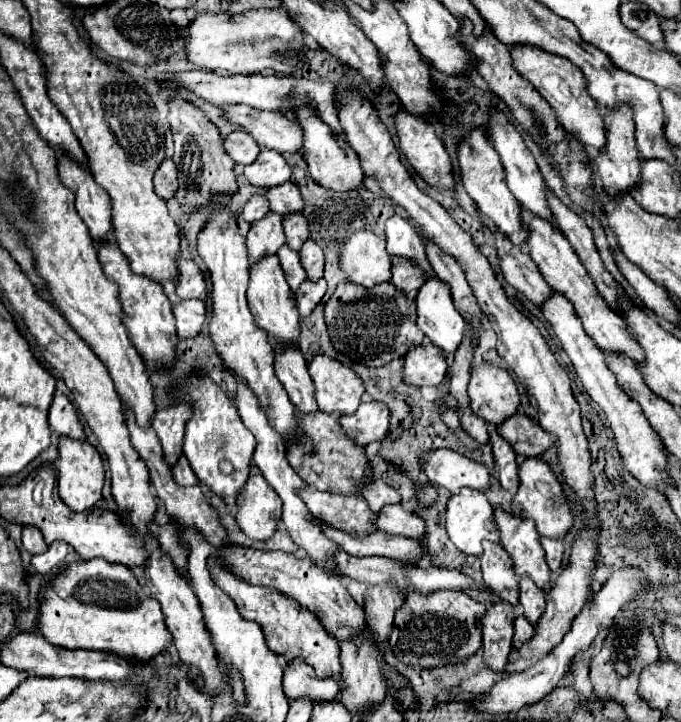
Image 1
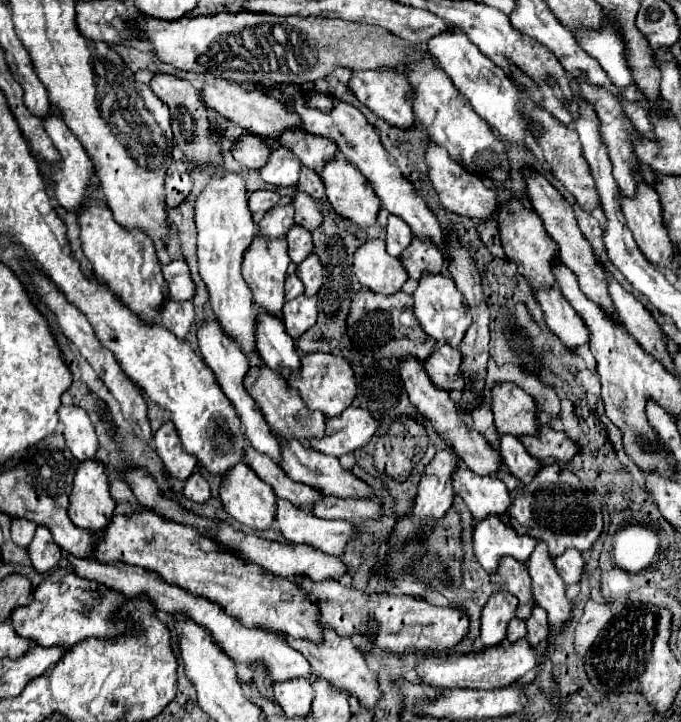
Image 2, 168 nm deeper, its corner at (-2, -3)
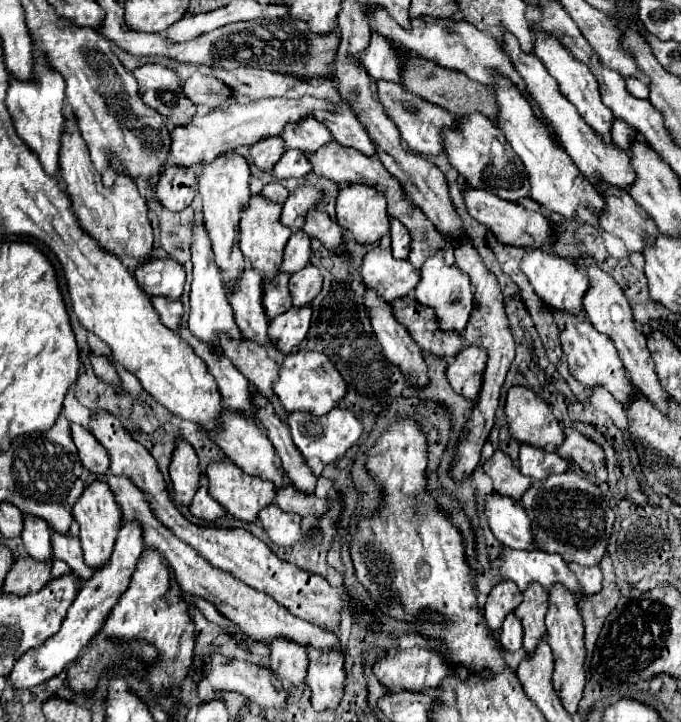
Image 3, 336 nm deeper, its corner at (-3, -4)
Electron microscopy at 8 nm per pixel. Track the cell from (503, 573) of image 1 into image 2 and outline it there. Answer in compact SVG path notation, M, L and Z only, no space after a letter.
M503 558L501 566L497 566L497 574L491 574L489 578L501 590L515 594L515 598L519 600L517 618L527 620L531 614L531 608L535 606L535 600L531 596L531 580L529 580L529 572L527 572L525 564L513 560L513 558Z

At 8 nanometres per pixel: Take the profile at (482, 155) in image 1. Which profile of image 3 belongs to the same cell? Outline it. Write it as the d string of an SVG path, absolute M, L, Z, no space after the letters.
M526 249L526 255L522 259L522 271L528 275L534 291L538 293L538 297L552 309L558 311L568 311L568 313L578 313L584 315L584 307L582 307L582 299L590 287L588 283L588 275L578 269L574 263L560 259L554 253L542 251L542 249Z

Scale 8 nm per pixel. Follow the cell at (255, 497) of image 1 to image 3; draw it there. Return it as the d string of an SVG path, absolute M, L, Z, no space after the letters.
M218 459L218 461L210 461L206 467L206 477L208 477L208 491L210 495L234 517L240 519L244 523L254 523L258 519L258 511L264 509L266 505L272 503L274 497L274 483L254 477L254 475L246 475L240 467L236 467L232 461L226 459Z

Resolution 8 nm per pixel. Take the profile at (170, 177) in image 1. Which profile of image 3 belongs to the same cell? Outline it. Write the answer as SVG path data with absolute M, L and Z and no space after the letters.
M166 167L156 185L158 201L170 211L186 209L196 195L196 175L194 169Z

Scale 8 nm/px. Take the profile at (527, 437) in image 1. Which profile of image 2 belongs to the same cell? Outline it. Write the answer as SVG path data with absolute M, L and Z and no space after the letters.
M539 426L539 432L535 436L521 436L521 442L533 458L545 464L567 464L571 456L579 452L579 446L565 432L557 432L551 426Z

